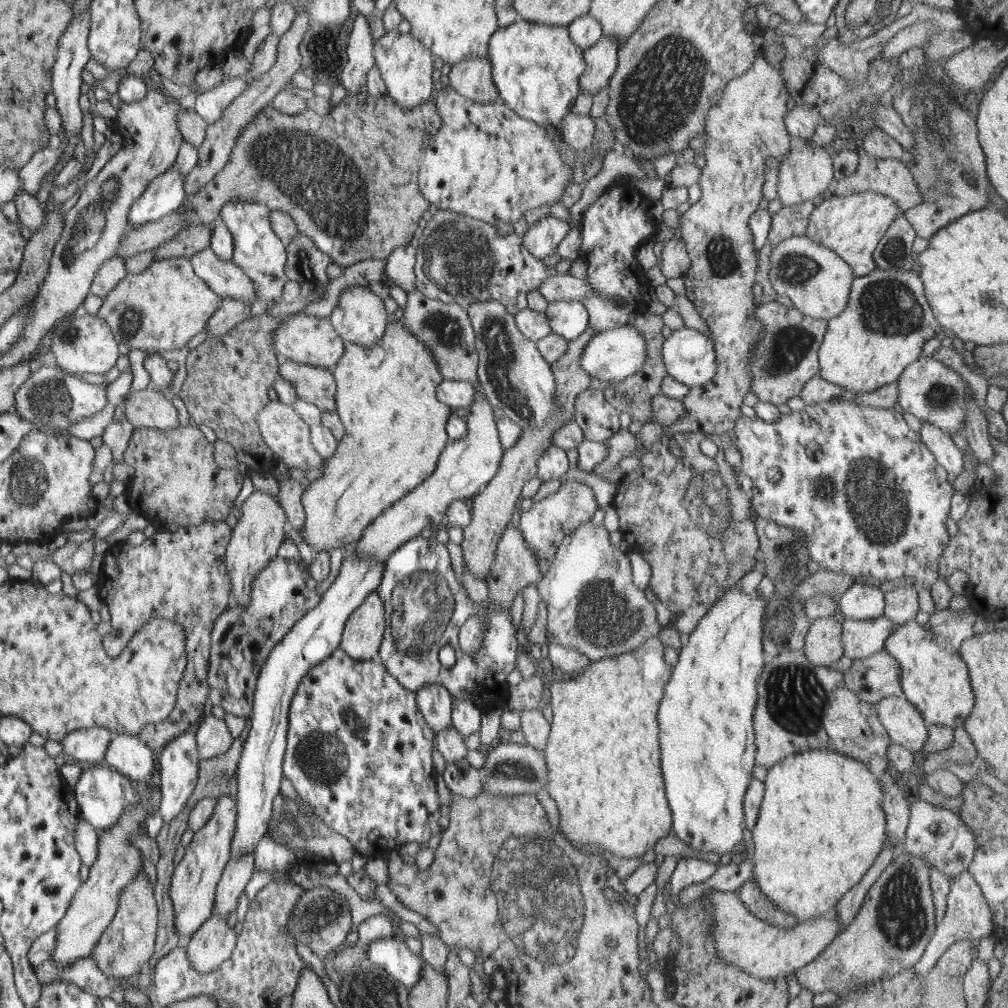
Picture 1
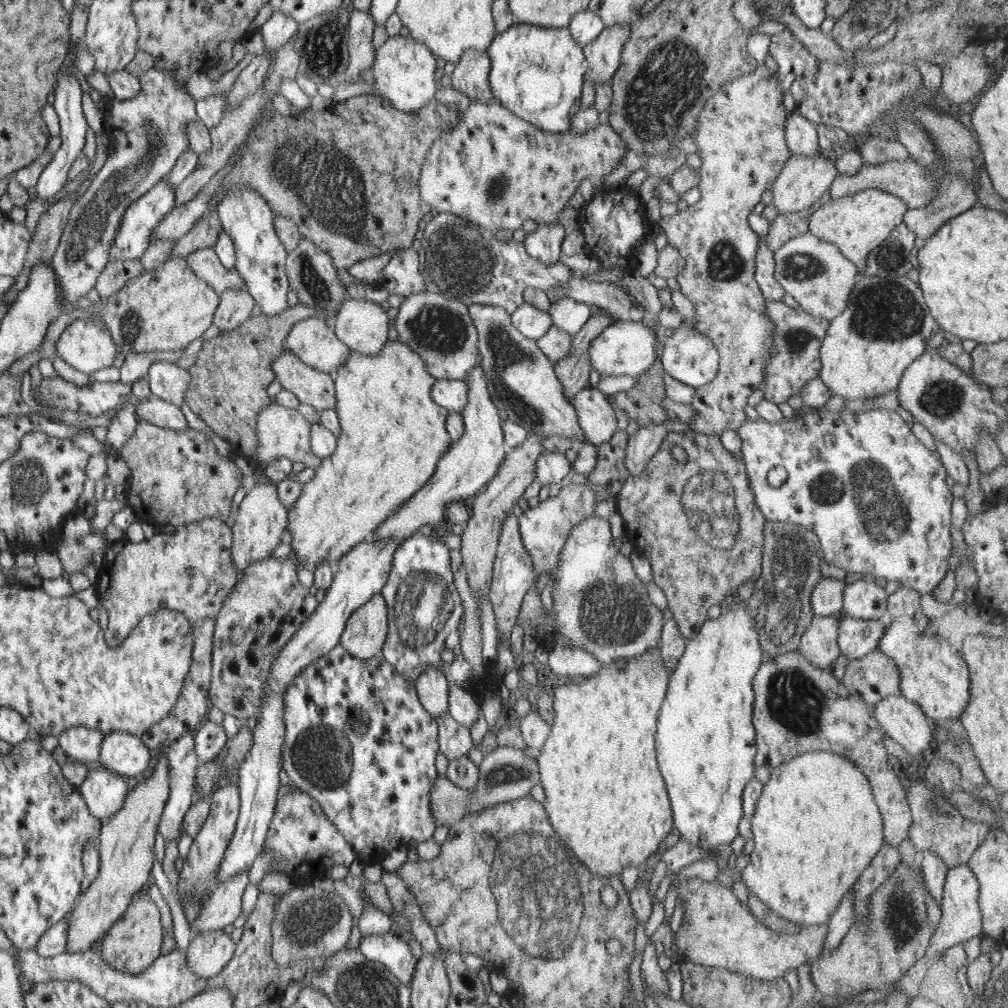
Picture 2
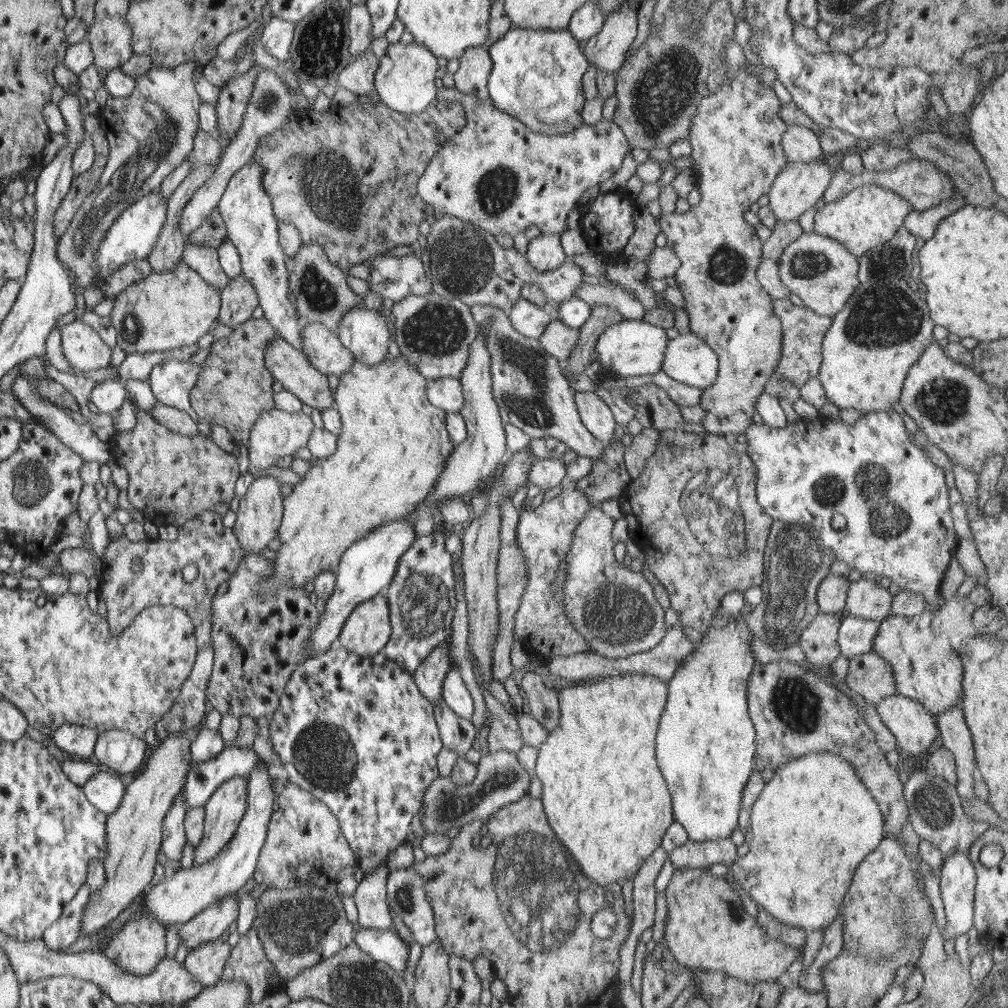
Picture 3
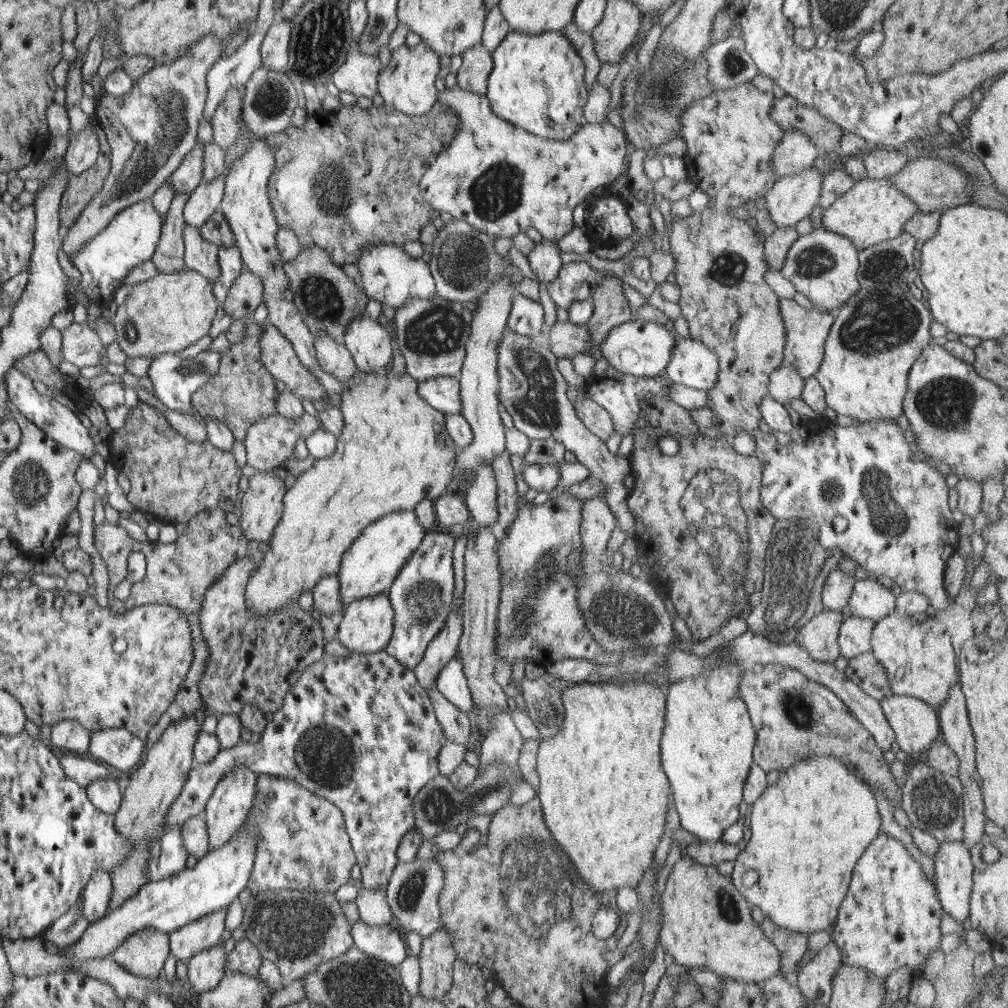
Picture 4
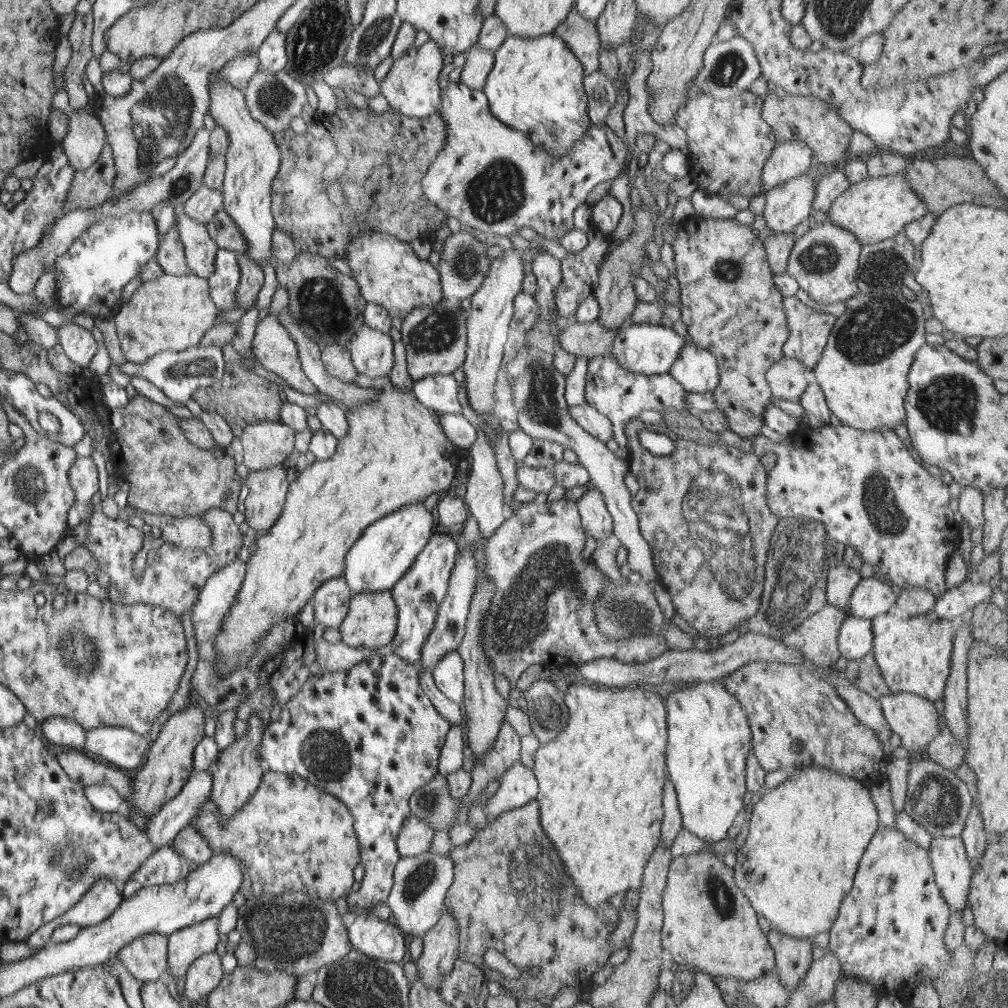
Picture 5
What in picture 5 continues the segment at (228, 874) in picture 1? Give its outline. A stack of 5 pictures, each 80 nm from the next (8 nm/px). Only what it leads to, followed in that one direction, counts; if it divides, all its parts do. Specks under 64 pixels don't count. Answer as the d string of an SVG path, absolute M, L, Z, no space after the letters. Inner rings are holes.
M217 918L203 920L170 935L167 973L177 980L199 956L216 949L219 940Z

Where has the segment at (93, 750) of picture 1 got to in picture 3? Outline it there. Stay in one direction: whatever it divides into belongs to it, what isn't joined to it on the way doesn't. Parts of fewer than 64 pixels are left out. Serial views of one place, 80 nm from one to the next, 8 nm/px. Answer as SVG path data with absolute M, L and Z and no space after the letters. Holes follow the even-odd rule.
M62 724L51 733L50 740L63 752L87 759L93 754L97 735L85 726Z

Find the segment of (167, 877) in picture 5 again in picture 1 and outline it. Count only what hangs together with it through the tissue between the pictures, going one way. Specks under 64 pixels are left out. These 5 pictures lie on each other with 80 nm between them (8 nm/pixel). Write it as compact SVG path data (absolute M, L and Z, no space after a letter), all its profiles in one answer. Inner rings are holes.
M194 731L182 732L175 739L170 740L156 756L159 765L157 770L157 773L159 773L159 790L162 794L158 813L161 815L162 822L168 824L170 820L174 820L182 812L196 786L198 763L201 762L201 758L198 756L198 745L194 737Z

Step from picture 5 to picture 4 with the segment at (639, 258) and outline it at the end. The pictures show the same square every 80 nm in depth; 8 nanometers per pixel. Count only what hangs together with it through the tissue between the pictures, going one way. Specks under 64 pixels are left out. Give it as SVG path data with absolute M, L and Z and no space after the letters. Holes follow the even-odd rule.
M613 274L603 277L601 282L593 287L589 300L592 301L592 315L584 327L590 332L590 346L599 345L612 328L633 319L632 312L629 310L629 302L621 291L620 279Z

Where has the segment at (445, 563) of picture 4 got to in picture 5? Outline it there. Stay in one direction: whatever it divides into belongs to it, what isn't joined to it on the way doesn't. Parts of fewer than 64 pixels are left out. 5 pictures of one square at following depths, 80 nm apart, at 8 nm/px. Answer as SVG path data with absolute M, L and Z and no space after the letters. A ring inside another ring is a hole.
M445 533L430 535L411 567L389 590L397 609L397 622L387 650L413 665L420 660L422 644L431 632L438 604L444 597L457 552L455 544Z

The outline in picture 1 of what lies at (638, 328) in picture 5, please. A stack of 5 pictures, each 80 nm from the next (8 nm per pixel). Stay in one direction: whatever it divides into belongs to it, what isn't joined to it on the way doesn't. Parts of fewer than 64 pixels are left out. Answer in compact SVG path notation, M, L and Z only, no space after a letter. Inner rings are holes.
M619 325L593 335L584 346L580 358L580 367L603 382L619 381L640 370L646 359L646 342L642 334L629 325Z

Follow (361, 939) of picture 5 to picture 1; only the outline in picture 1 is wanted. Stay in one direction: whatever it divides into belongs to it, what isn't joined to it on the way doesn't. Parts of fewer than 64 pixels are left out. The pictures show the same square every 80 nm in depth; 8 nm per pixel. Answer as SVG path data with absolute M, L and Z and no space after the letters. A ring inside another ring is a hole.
M381 938L363 947L367 960L394 980L410 989L421 978L423 960L409 950L404 942L395 938Z

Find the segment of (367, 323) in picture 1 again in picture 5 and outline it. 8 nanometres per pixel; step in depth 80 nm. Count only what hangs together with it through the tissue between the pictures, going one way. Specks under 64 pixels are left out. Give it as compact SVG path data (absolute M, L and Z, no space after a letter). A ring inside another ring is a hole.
M362 324L347 344L350 360L357 373L367 378L387 379L393 366L391 337Z

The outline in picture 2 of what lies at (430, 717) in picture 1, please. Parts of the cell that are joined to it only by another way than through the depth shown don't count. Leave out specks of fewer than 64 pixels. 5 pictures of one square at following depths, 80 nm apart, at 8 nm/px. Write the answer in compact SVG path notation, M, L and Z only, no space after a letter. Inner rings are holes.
M425 667L412 682L419 704L425 708L432 719L447 711L448 685L445 675L435 667Z

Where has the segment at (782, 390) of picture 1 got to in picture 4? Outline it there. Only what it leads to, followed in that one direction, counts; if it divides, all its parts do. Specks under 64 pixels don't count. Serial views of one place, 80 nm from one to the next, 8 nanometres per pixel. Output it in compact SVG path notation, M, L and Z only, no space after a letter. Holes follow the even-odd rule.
M778 299L778 309L784 324L786 334L785 344L782 350L782 364L791 365L803 379L811 377L818 369L824 351L824 340L831 328L835 314L817 310L813 307L806 310L797 305L793 299Z

